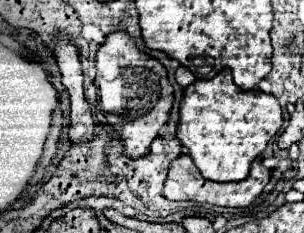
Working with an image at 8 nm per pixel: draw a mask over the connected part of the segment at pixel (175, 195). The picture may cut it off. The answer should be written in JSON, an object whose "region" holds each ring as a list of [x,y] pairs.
{"region":[[[182,154],[170,164],[170,172],[168,172],[166,186],[164,186],[164,196],[168,200],[194,200],[194,202],[208,202],[208,204],[230,206],[230,208],[246,208],[262,194],[264,186],[270,182],[270,176],[272,176],[272,172],[260,160],[254,160],[248,178],[244,178],[240,182],[232,182],[232,184],[210,182],[210,180],[202,178],[202,174],[198,172],[198,168],[190,160],[190,156]]]}

